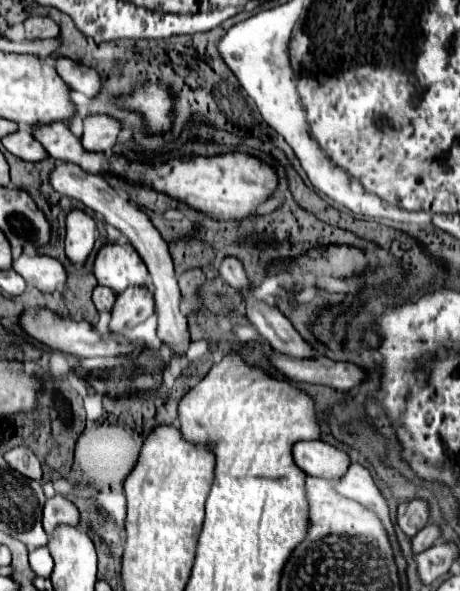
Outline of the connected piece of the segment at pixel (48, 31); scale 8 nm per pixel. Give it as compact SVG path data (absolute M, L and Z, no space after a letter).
M30 17L24 21L26 39L50 39L58 37L60 27L50 17Z

